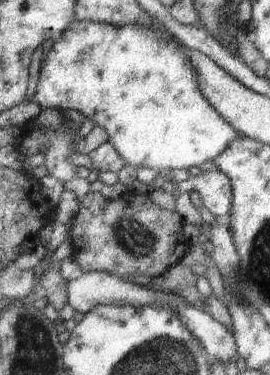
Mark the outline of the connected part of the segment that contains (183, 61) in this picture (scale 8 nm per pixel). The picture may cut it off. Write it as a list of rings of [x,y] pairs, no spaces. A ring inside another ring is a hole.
[[[76,20],[69,28],[69,31],[63,36],[62,40],[58,40],[51,51],[45,58],[41,68],[40,82],[38,90],[33,99],[42,105],[45,109],[76,109],[86,119],[94,121],[95,125],[102,127],[110,136],[110,142],[120,150],[120,154],[128,162],[128,165],[134,165],[137,168],[148,167],[157,172],[161,171],[177,171],[187,170],[191,167],[199,167],[205,161],[213,161],[217,159],[234,141],[238,140],[239,134],[237,129],[233,129],[219,113],[216,112],[215,106],[207,100],[200,90],[200,82],[196,80],[196,74],[192,72],[192,65],[181,51],[179,40],[175,40],[169,32],[163,33],[158,29],[143,27],[140,25],[128,25],[125,27],[115,27],[111,24],[102,24],[92,21]]]

